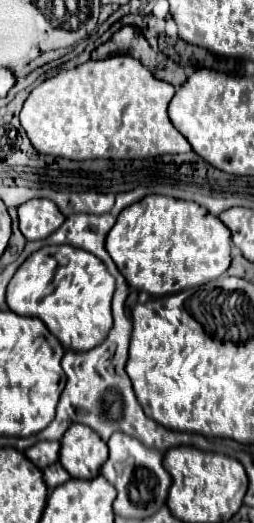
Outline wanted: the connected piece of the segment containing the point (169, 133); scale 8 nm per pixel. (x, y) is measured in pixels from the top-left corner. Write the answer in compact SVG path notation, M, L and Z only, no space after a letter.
M128 55L86 61L70 71L58 73L32 89L34 101L24 101L20 123L34 149L44 155L86 161L86 159L146 159L164 153L192 151L184 135L168 119L168 103L174 97L174 85L156 79L140 61Z

